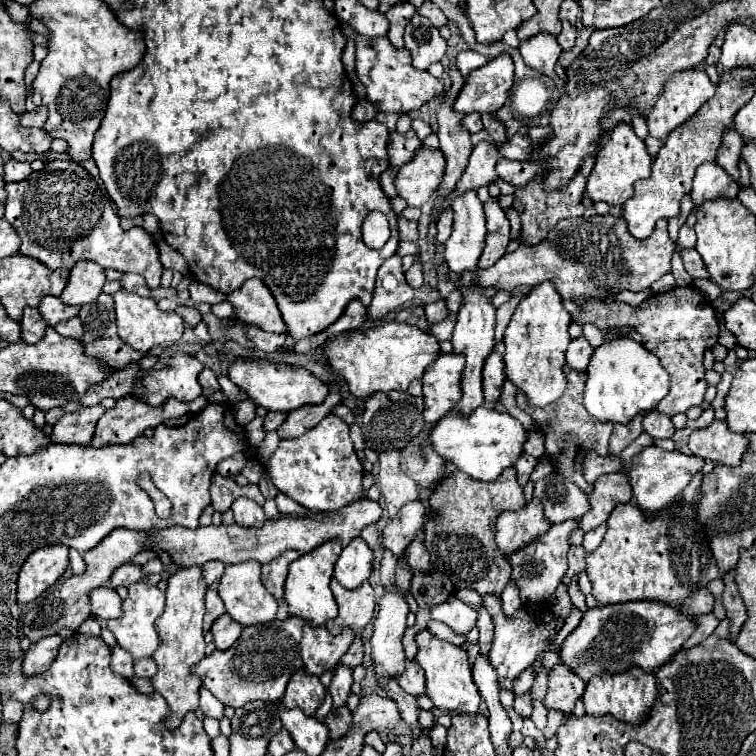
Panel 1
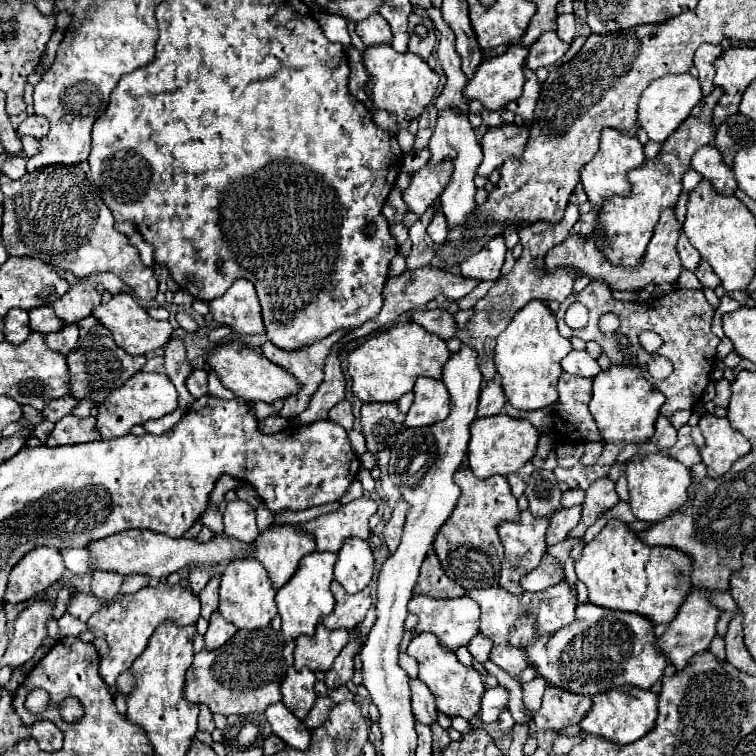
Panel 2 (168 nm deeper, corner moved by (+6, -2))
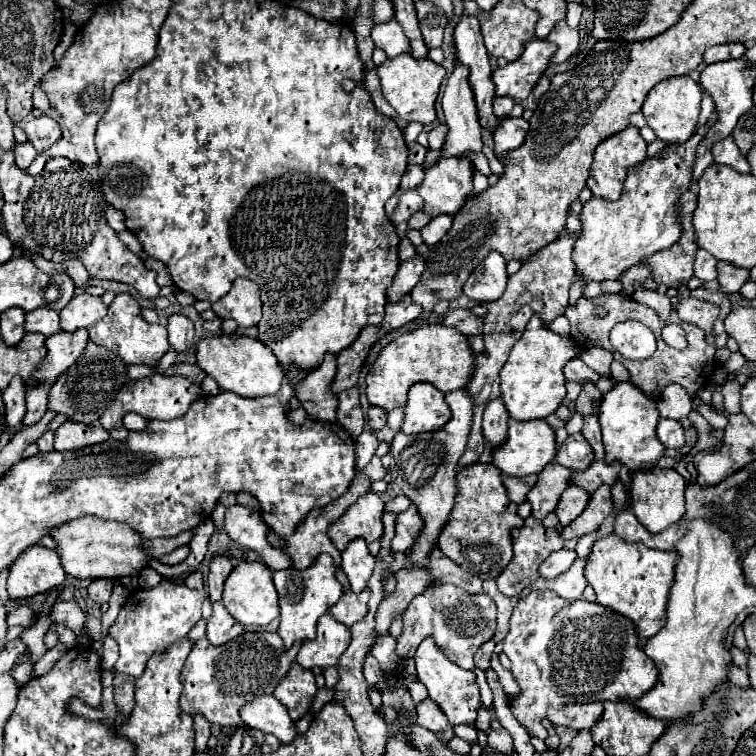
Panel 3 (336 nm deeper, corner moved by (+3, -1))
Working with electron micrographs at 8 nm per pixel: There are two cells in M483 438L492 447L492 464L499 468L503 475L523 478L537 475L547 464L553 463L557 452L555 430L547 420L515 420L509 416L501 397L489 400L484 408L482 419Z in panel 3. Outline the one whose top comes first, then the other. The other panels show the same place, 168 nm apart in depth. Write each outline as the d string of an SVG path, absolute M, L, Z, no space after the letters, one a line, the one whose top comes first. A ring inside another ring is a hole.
M501 397L489 400L484 408L482 419L483 438L485 443L491 446L500 445L504 441L508 430L508 419L510 418Z
M510 417L507 425L504 441L492 447L492 464L499 468L504 476L523 478L537 475L547 467L547 464L553 463L552 460L557 452L556 436L555 430L548 425L546 419L515 420Z

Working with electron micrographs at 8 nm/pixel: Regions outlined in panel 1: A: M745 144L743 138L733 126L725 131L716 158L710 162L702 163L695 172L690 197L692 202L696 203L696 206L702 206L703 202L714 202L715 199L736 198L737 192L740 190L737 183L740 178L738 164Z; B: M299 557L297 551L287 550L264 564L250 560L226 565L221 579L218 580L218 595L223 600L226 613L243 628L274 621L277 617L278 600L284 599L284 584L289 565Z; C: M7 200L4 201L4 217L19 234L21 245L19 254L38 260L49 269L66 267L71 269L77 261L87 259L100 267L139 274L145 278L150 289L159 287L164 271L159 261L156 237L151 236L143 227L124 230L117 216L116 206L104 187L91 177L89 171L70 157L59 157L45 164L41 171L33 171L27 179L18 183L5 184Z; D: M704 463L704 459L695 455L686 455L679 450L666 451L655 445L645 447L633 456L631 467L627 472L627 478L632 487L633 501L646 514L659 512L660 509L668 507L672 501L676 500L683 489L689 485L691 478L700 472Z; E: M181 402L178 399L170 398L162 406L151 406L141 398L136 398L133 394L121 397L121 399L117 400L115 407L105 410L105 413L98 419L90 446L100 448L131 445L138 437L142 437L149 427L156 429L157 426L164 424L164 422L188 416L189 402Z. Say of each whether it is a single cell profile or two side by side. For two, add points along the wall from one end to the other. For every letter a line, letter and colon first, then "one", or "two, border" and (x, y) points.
A: two, border (714, 159), (725, 171), (736, 182)
B: two, border (261, 564), (260, 581), (277, 600)
C: one
D: one
E: one

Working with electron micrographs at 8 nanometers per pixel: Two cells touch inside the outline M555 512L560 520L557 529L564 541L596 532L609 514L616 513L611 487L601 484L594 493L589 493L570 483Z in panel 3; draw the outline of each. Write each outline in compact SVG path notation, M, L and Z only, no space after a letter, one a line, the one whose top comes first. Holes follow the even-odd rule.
M570 483L568 488L562 492L555 509L558 520L560 520L557 529L565 528L565 526L568 526L570 522L582 514L583 510L586 509L590 495L591 493Z
M601 484L594 493L591 493L586 509L568 526L560 529L560 536L564 541L572 538L580 539L591 532L599 530L604 519L616 513L611 495L611 487Z

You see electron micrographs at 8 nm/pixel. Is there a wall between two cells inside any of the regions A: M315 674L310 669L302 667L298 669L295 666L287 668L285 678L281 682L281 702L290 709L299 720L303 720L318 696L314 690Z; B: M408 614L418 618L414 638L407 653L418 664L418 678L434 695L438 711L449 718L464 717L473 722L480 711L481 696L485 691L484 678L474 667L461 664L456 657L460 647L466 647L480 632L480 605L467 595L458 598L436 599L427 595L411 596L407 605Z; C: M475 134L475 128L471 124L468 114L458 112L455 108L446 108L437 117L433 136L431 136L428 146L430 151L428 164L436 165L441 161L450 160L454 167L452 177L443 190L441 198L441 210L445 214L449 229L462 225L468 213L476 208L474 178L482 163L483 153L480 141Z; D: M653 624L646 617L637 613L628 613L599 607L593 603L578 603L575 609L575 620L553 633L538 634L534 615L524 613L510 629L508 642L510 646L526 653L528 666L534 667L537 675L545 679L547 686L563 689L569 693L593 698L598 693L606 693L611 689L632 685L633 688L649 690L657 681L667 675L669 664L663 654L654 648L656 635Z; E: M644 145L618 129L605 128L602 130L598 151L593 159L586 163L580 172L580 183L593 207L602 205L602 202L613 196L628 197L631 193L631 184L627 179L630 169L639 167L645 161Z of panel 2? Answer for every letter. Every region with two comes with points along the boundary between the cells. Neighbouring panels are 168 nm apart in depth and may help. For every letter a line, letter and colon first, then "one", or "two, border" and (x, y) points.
A: one
B: two, border (414, 636), (423, 631), (432, 632), (446, 651), (455, 653)
C: one
D: one
E: one

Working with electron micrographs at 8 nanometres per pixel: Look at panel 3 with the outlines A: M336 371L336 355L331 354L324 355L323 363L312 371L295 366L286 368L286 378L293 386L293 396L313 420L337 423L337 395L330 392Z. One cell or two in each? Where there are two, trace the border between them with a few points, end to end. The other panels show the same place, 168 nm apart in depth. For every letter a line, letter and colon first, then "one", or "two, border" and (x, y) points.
A: one

